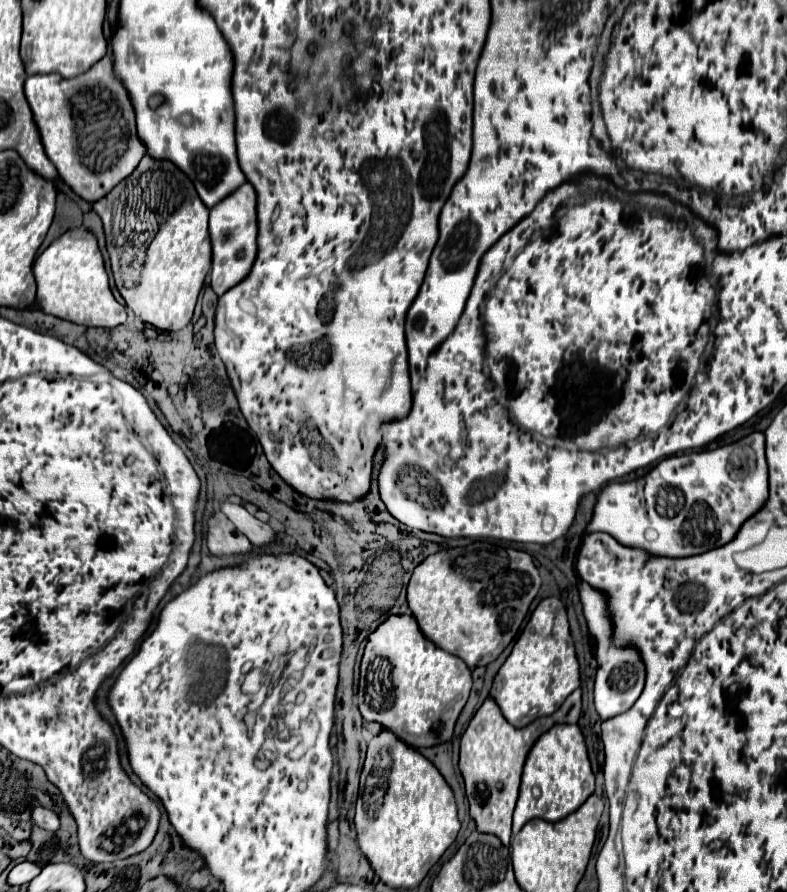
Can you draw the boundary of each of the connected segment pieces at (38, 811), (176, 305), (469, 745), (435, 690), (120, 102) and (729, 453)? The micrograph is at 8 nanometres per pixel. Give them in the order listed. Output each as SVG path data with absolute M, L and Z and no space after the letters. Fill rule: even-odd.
M33 806L31 808L31 820L33 820L33 824L37 824L39 828L45 828L45 830L59 828L57 814L49 808L43 808L43 806Z
M189 194L187 200L173 212L165 222L159 226L159 232L151 240L147 248L147 258L141 270L141 278L137 288L133 290L133 304L127 304L129 310L135 312L137 318L141 318L147 324L153 324L159 330L181 330L191 322L193 308L197 302L197 296L201 292L203 280L207 272L211 270L211 238L209 238L209 210L207 206L199 200L191 202Z
M577 688L557 712L551 716L533 720L527 728L515 728L509 724L497 706L497 702L489 696L483 706L471 718L465 734L461 736L461 756L459 756L459 770L465 780L465 792L469 798L469 812L477 824L477 830L495 834L505 846L511 840L511 816L519 798L521 786L521 772L527 760L531 746L537 738L547 732L553 724L569 722L577 724L581 714L581 688Z
M411 612L407 614L391 614L371 636L365 646L365 654L361 660L361 678L359 678L359 710L363 720L379 722L385 728L391 728L403 742L415 748L429 748L441 742L449 742L453 738L453 728L459 712L463 710L469 692L471 692L471 670L467 664L435 646L431 640L423 636L419 624Z
M111 56L101 58L93 68L77 76L75 82L77 82L75 92L69 98L67 80L63 76L59 74L29 76L25 82L25 96L33 110L33 118L41 130L45 152L55 164L59 176L83 200L97 202L137 168L141 158L147 154L147 146L137 136L135 110L127 88L119 78L115 78ZM77 142L81 160L77 156Z
M753 432L739 442L721 446L717 450L691 452L661 460L645 478L633 482L613 482L599 492L595 514L585 533L607 532L619 544L641 548L651 556L685 558L703 554L707 550L727 544L741 524L753 516L767 500L767 462L765 462L765 435Z

